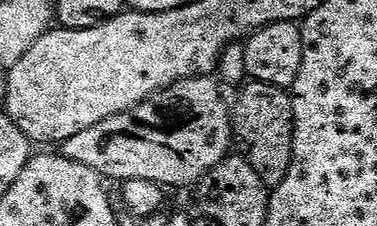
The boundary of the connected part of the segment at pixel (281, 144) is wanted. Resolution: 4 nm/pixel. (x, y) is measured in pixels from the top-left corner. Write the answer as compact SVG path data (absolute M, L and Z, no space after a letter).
M247 81L238 94L238 103L232 106L232 138L240 149L241 157L252 164L255 172L262 177L267 187L279 186L288 176L288 168L294 155L294 104L291 95L281 86Z

